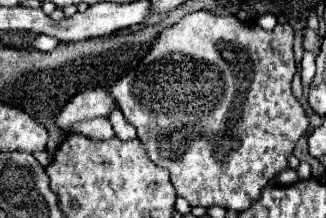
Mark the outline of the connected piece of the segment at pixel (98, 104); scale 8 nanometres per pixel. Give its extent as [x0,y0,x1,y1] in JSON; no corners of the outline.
[57,88,115,130]

